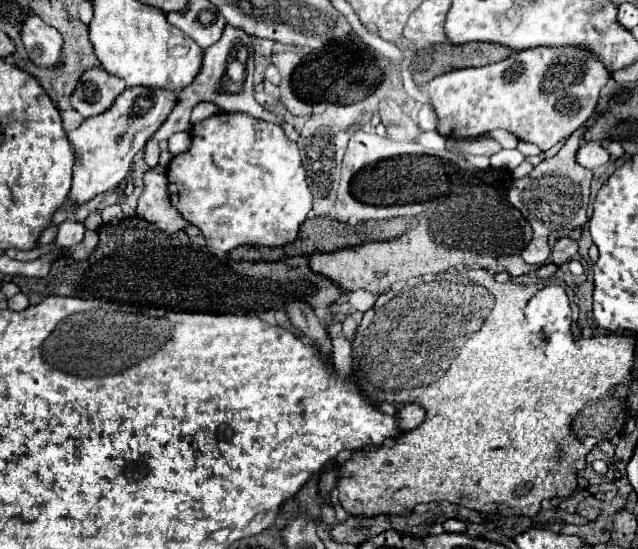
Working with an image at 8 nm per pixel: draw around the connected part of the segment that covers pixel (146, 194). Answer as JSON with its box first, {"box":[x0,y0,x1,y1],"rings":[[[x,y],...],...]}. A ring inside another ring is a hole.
{"box":[137,166,189,234],"rings":[[[155,166],[145,174],[145,190],[139,198],[137,216],[167,234],[177,234],[189,226],[189,222],[179,214],[179,210],[171,206],[165,168]]]}

